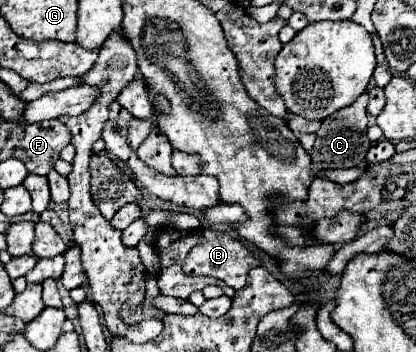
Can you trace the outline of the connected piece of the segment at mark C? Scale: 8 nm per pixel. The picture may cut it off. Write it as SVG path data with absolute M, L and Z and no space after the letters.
M368 92L360 94L358 100L338 112L334 112L334 116L328 116L326 120L322 120L320 130L316 132L316 144L310 152L312 162L322 168L322 170L334 170L334 168L352 168L364 162L366 152L370 148L370 140L366 136L366 128L368 128L368 114L366 114L366 106L368 106Z

